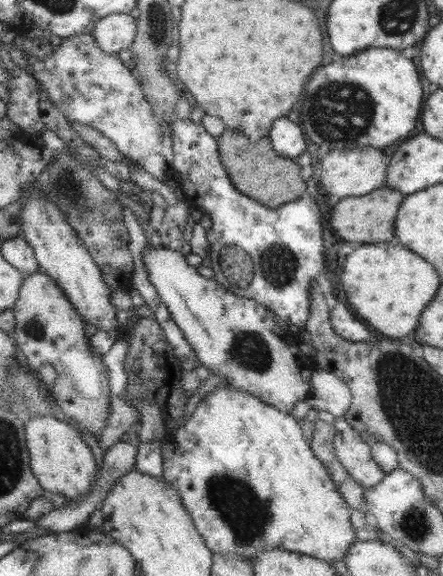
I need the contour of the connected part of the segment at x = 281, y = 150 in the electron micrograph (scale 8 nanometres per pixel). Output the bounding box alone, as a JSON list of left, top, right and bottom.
[269,118,306,160]

